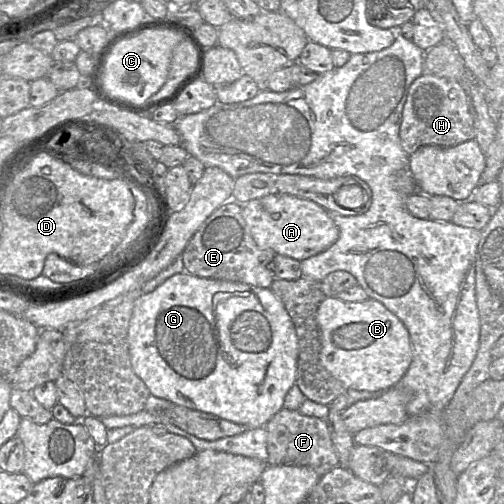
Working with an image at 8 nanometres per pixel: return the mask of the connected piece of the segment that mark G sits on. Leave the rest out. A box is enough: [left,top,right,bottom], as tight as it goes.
[127,272,298,430]

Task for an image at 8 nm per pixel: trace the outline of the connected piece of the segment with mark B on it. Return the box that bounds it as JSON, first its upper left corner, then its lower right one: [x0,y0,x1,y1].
[318,297,412,393]

